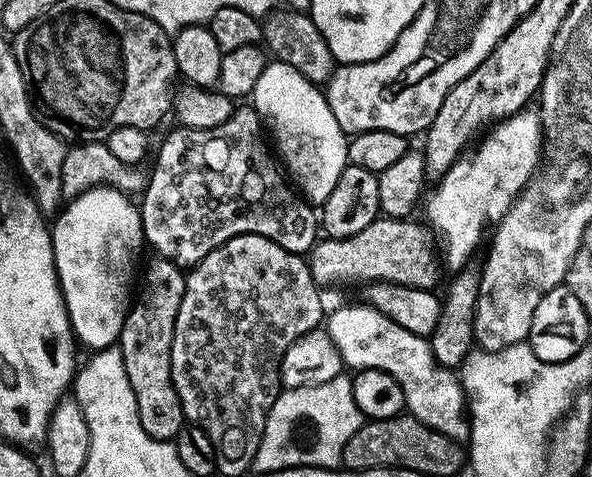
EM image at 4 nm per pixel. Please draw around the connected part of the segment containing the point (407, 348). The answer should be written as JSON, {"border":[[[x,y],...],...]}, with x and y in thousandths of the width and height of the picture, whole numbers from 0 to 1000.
{"border":[[[606,635],[568,646],[559,660],[556,654],[547,677],[547,692],[568,723],[579,763],[605,778],[642,774],[655,782],[676,807],[686,843],[684,860],[701,878],[750,908],[750,916],[764,925],[792,922],[794,872],[775,788],[762,771],[740,765],[725,717],[715,704],[676,690],[676,681],[649,665],[649,656]]]}

